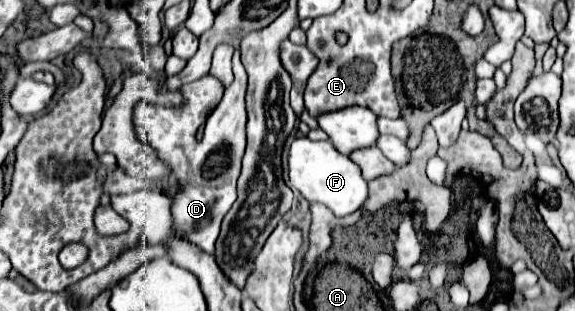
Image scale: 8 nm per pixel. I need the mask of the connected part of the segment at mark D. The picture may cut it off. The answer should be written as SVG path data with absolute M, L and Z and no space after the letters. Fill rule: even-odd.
M235 51L233 55L233 75L235 79L225 89L225 95L221 83L207 73L201 79L179 87L179 93L183 95L183 105L179 107L147 105L147 101L139 101L133 107L133 125L137 139L149 145L169 169L169 175L157 179L155 187L161 193L167 193L167 187L175 183L175 195L171 197L173 231L177 233L177 237L185 237L191 245L201 247L201 251L205 253L213 253L221 221L237 199L235 185L239 179L241 159L247 143L245 139L247 73L239 59L239 51ZM219 97L223 99L219 101ZM205 121L209 123L205 127L203 141L199 141L197 145L195 133Z

